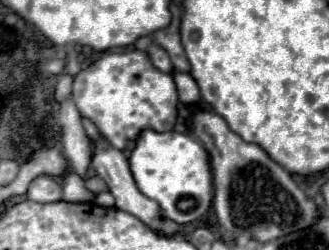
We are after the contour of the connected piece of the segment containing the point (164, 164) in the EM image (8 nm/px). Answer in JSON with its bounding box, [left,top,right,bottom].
[129,129,213,225]

